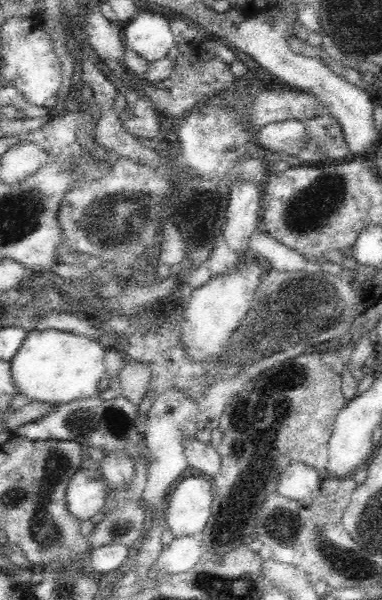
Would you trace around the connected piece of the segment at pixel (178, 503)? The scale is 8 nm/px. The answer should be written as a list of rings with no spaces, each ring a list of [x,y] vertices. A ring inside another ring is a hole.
[[[203,477],[184,478],[167,499],[166,527],[175,537],[199,537],[209,521],[214,498],[212,482]]]

